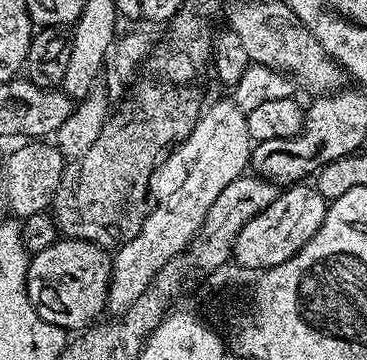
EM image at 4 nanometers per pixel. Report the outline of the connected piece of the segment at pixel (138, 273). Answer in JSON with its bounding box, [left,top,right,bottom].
[106,64,297,315]

